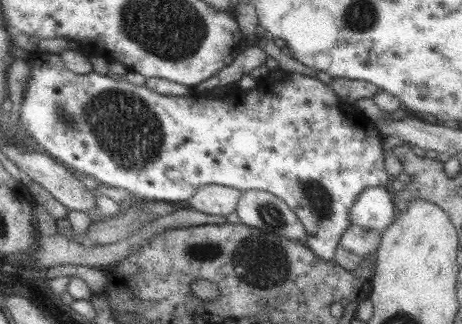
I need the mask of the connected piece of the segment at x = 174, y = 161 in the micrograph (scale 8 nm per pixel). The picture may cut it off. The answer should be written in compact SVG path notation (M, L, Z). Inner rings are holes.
M35 51L27 61L30 66L29 79L22 95L19 122L20 127L31 137L39 150L50 155L54 160L67 166L77 175L92 177L102 185L121 188L134 199L143 199L147 202L179 203L187 201L202 185L215 184L237 189L241 192L247 190L261 190L269 192L283 200L287 207L299 218L305 229L305 245L313 250L315 257L321 260L333 260L335 248L339 237L349 227L349 207L355 203L355 197L367 187L383 187L389 181L383 164L383 137L371 121L361 115L354 103L340 100L333 91L316 77L309 77L295 72L284 72L279 79L267 80L265 85L257 80L255 87L248 91L235 91L231 97L223 96L215 99L197 99L195 96L160 95L150 91L144 85L131 85L124 78L119 81L99 75L93 71L77 74L65 69L59 53Z

